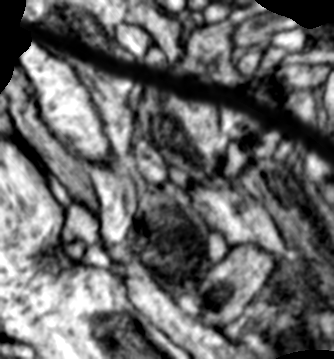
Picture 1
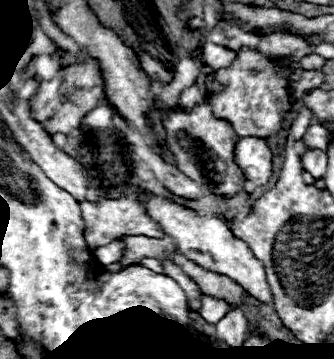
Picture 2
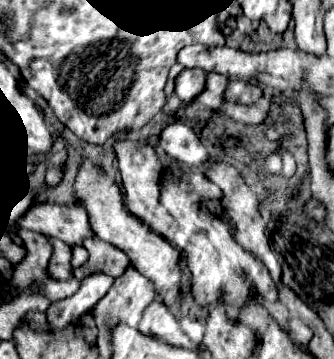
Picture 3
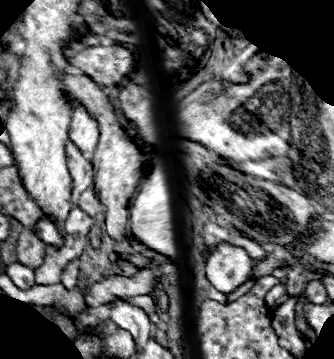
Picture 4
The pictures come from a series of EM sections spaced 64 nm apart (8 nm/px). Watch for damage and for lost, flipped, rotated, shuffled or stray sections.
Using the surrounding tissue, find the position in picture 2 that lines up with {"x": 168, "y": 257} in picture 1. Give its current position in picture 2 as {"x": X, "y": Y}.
{"x": 92, "y": 158}

